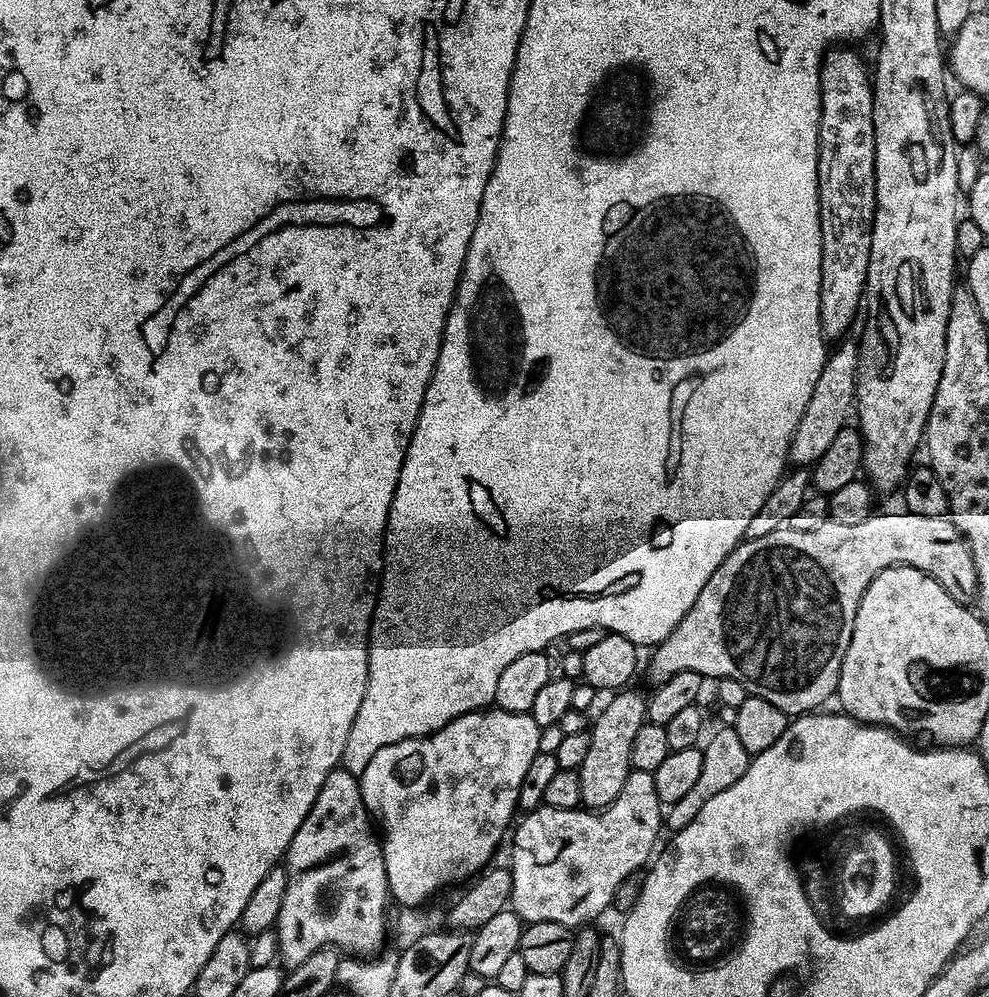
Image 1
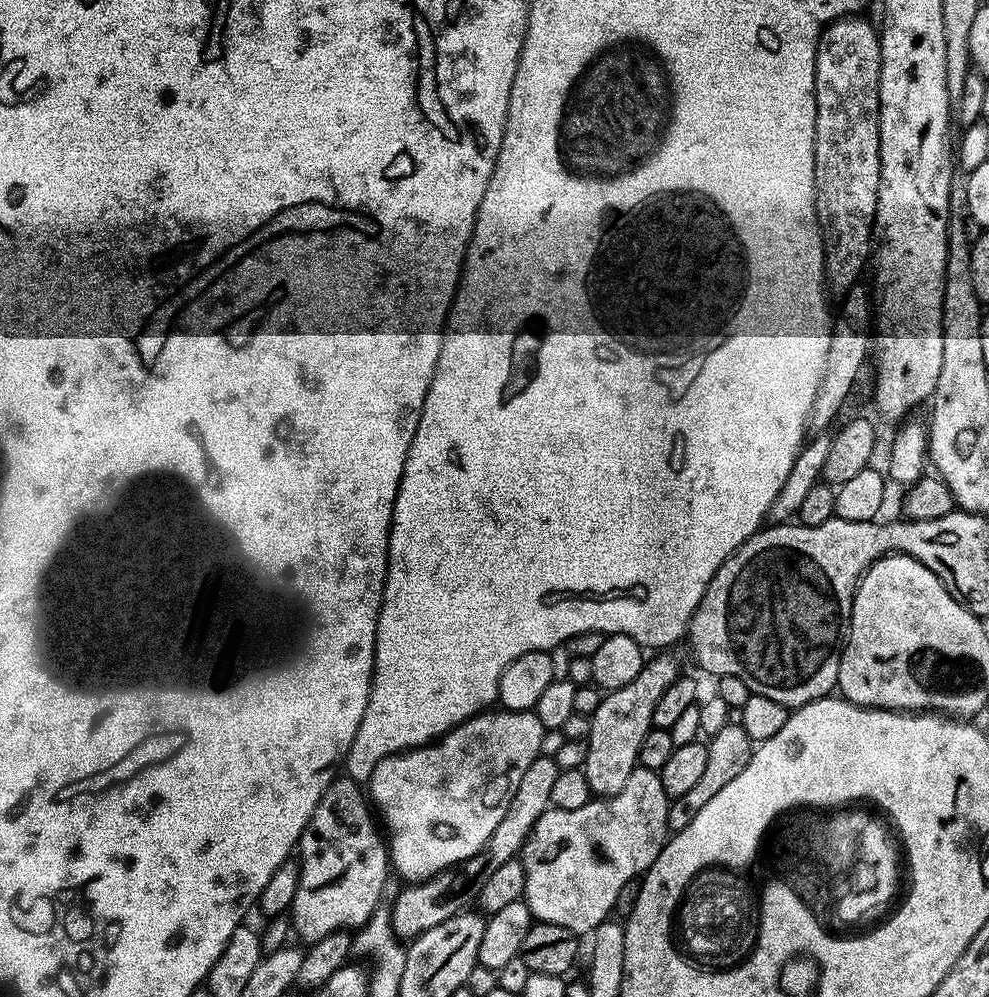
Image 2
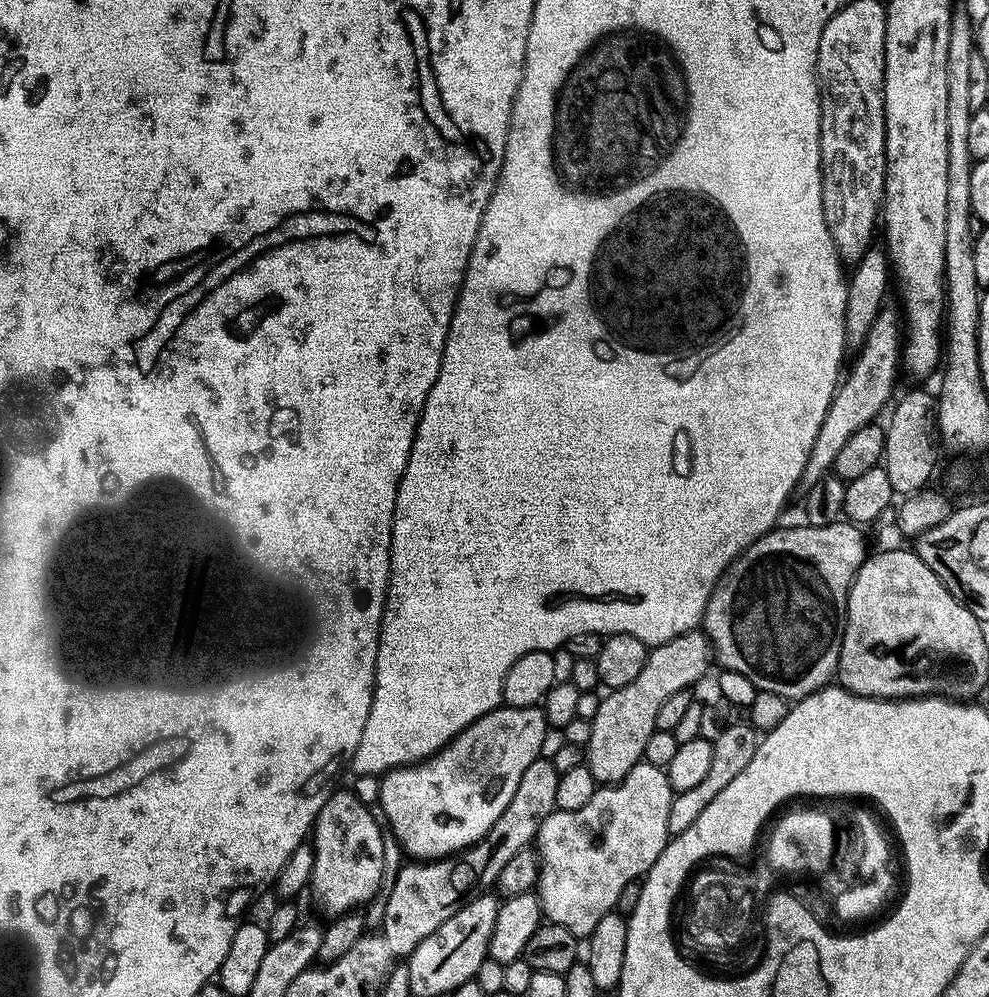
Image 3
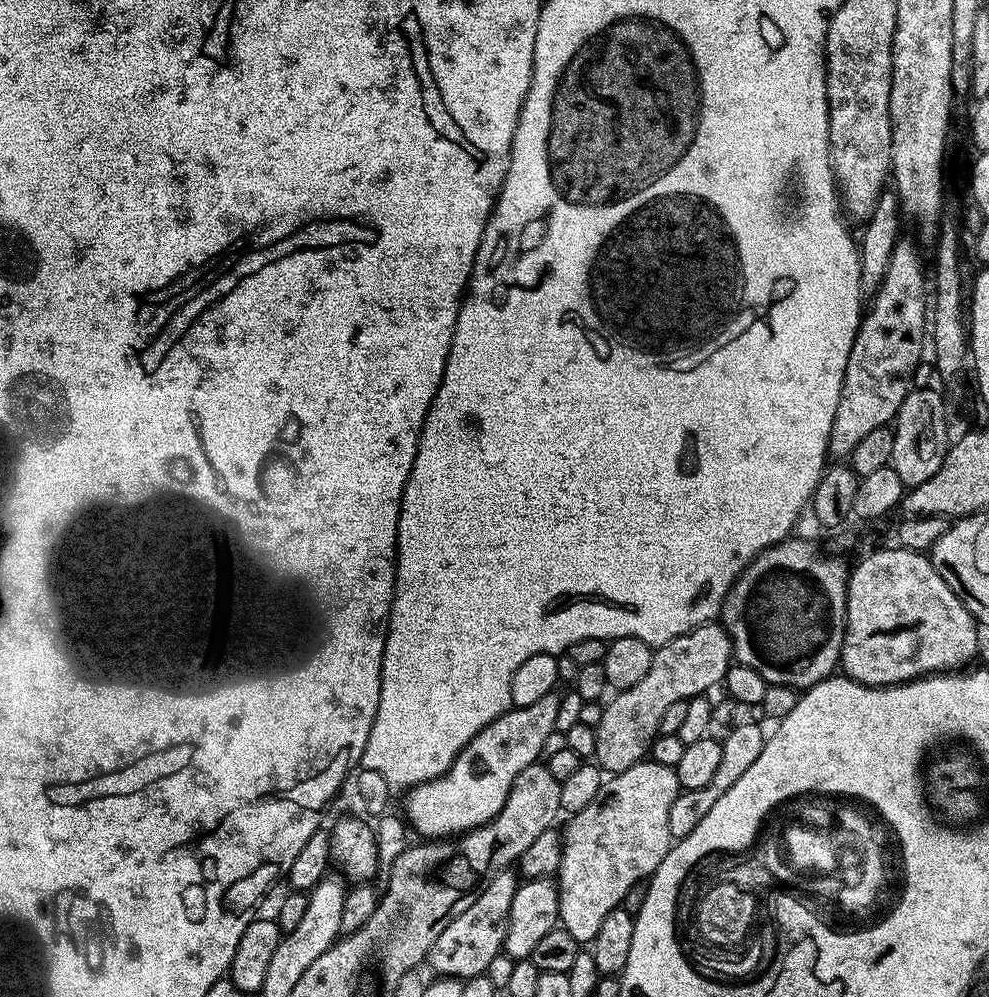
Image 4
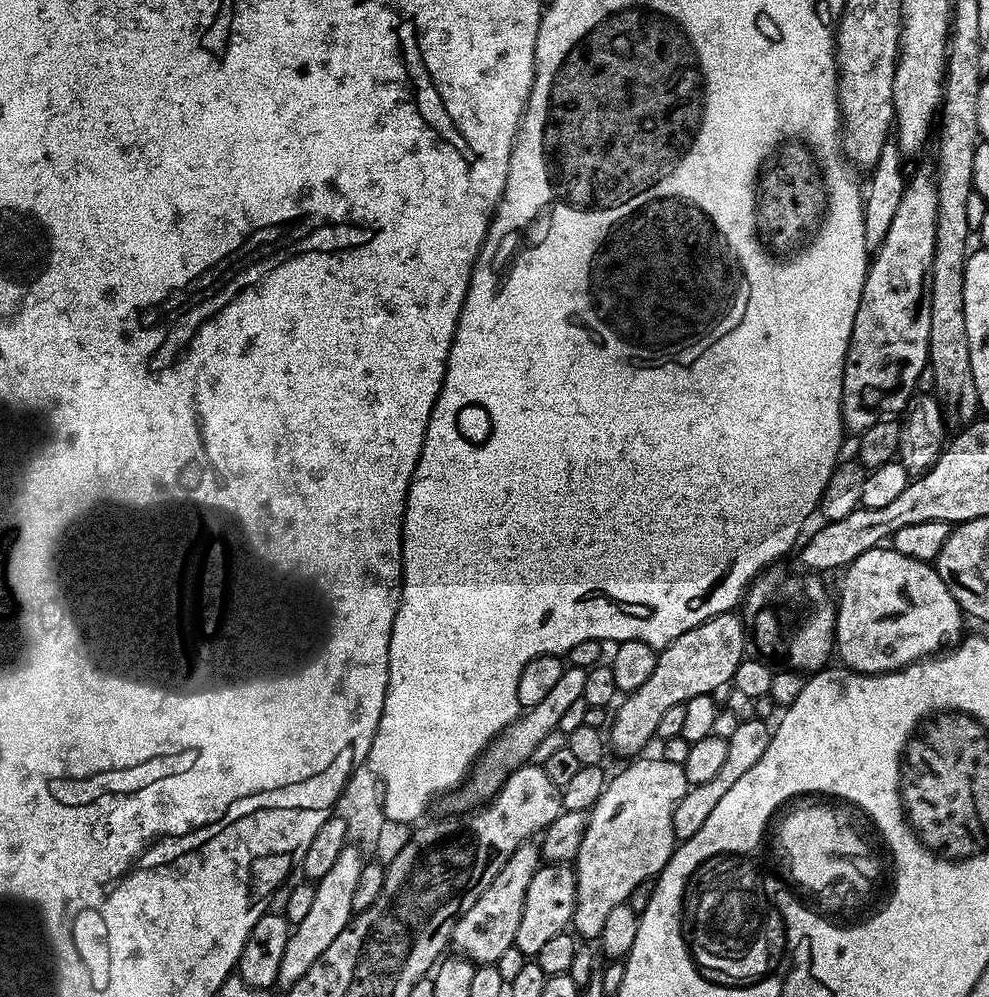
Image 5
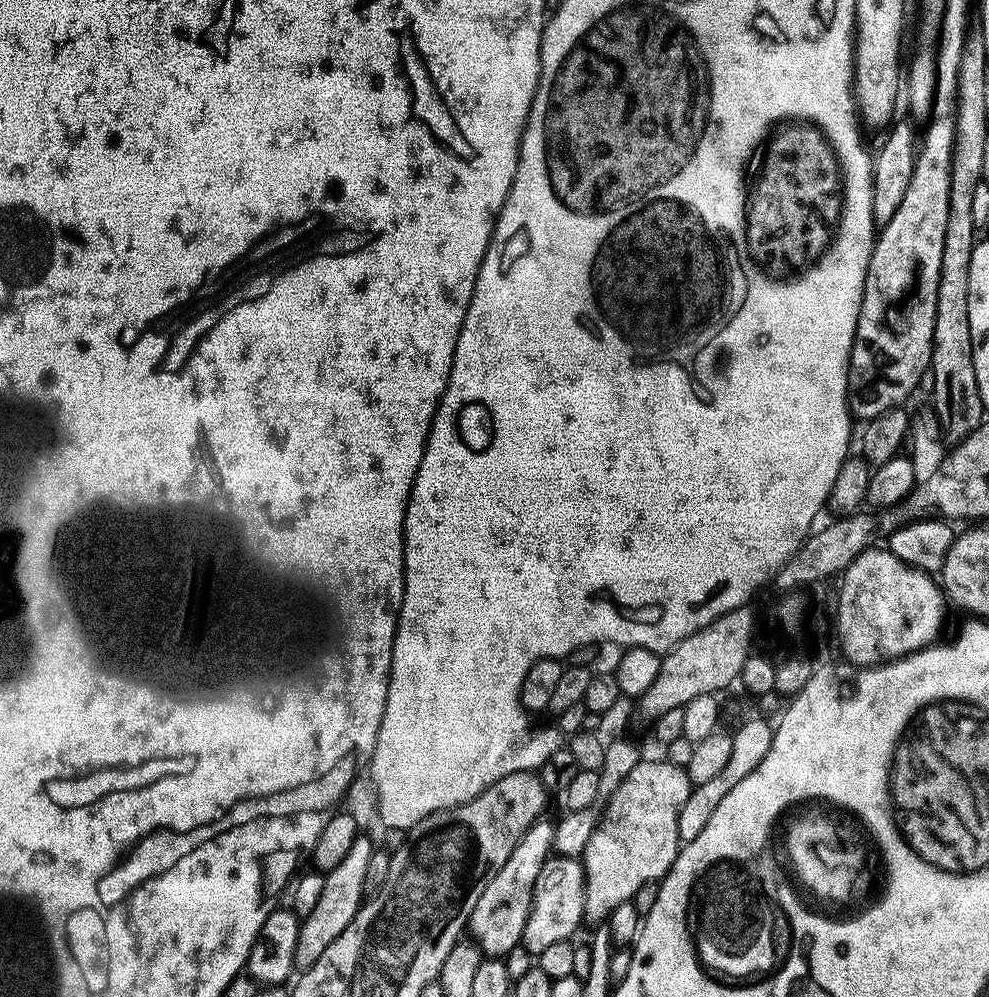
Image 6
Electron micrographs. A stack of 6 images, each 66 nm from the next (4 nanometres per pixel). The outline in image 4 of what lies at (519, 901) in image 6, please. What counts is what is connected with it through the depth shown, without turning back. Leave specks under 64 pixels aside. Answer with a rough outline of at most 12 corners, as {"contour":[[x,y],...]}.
{"contour":[[499,872],[428,952],[437,977],[501,955],[517,873]]}

